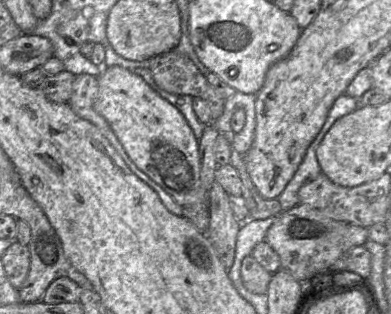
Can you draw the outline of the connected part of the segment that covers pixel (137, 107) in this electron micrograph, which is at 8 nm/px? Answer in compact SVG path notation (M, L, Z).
M121 66L103 67L98 79L95 111L110 125L134 164L182 207L201 200L199 142L184 115L162 98L141 76Z

